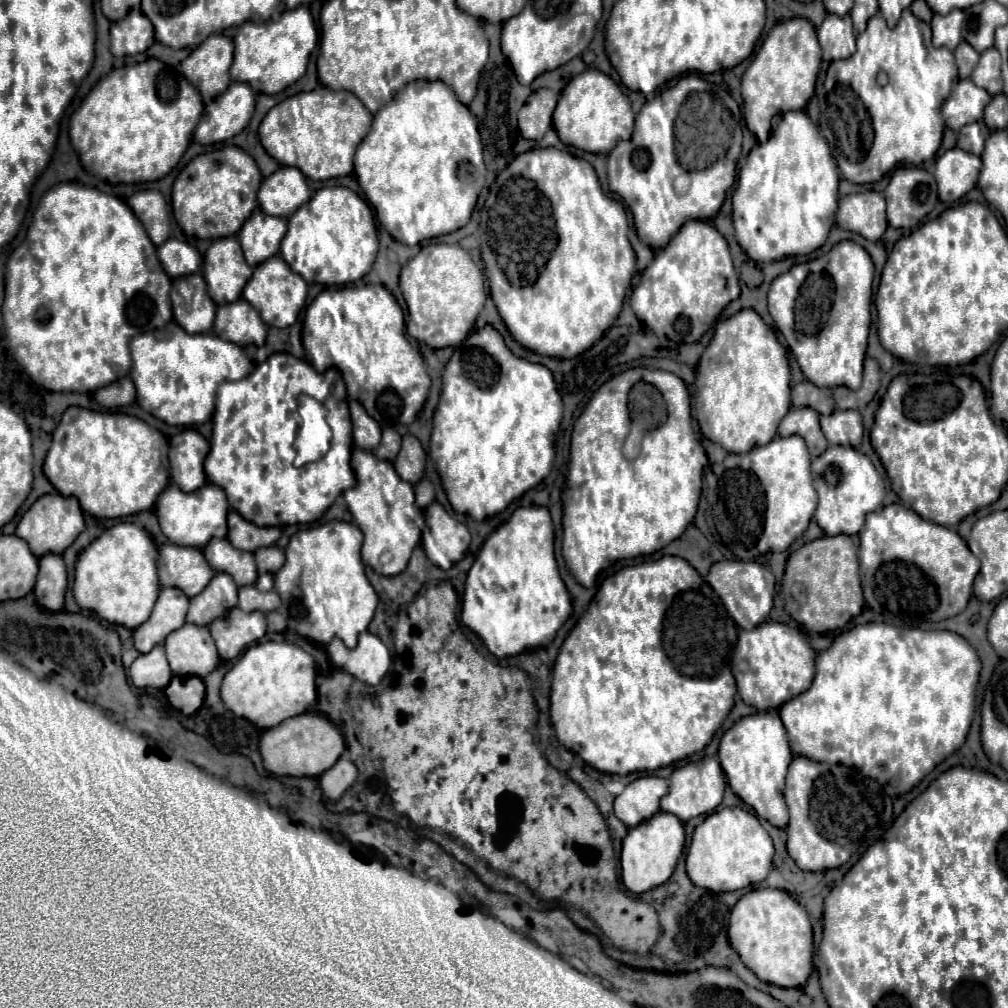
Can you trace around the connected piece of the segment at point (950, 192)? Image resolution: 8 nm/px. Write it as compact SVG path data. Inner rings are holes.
M961 148L947 150L937 158L935 180L939 184L939 200L957 202L977 184L981 158Z

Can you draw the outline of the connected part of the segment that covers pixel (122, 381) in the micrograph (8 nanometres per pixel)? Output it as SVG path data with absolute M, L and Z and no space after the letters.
M129 376L119 378L117 382L103 386L95 392L95 400L105 408L121 408L129 406L135 400L135 386Z

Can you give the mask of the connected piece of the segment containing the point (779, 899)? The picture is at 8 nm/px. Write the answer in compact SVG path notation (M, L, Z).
M759 888L747 892L731 910L729 944L755 976L781 988L799 988L807 982L813 964L813 928L809 914L787 892Z

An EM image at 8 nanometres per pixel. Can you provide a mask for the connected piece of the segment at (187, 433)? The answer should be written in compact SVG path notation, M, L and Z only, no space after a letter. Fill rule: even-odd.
M183 430L171 438L169 462L171 462L171 482L183 488L183 492L193 492L201 488L207 478L203 472L203 460L209 452L209 442L197 430Z

